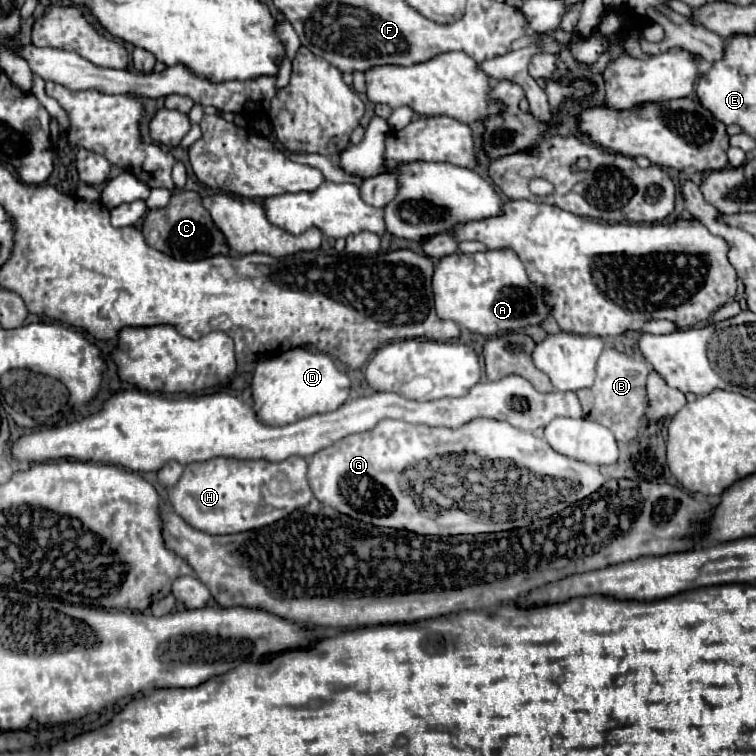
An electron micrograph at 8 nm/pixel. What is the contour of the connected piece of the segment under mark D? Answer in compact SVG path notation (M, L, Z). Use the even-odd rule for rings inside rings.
M295 347L279 357L257 363L251 383L253 409L259 421L265 425L289 425L301 417L327 413L341 407L349 397L349 385L349 377L335 367L327 353Z

